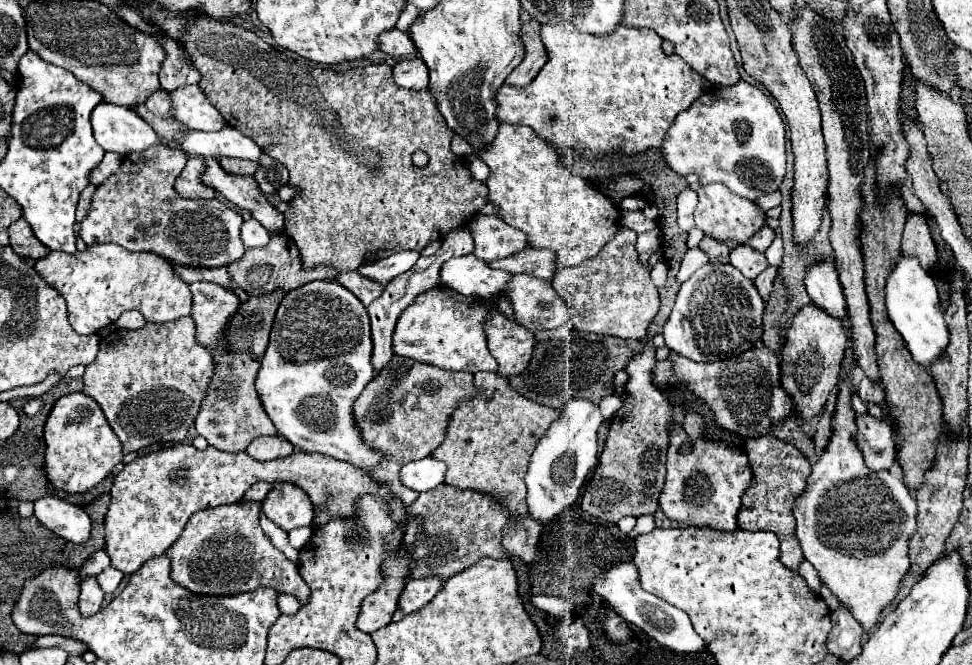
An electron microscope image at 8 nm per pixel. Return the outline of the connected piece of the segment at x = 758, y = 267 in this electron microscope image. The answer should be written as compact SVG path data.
M737 246L733 252L731 252L731 264L747 278L755 280L769 264L767 264L767 258L763 252L757 252L753 250L751 246Z

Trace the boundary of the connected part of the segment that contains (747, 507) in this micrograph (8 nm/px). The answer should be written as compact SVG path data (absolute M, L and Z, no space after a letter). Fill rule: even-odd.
M773 434L751 438L745 444L749 464L753 468L751 488L743 494L743 504L739 510L739 528L743 530L771 530L781 540L781 562L797 570L803 562L803 552L795 540L795 518L793 502L803 492L807 476L811 474L811 464L807 458L791 444L777 440Z

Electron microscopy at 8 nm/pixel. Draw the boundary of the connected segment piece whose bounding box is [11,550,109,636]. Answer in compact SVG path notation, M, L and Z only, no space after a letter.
M97 550L81 570L67 570L67 568L47 568L43 574L39 574L31 584L25 584L23 594L15 606L13 622L19 630L27 634L61 634L67 636L67 632L75 632L79 624L83 624L83 614L79 612L77 598L80 595L80 585L83 576L87 574L99 574L109 566L109 556L105 550Z

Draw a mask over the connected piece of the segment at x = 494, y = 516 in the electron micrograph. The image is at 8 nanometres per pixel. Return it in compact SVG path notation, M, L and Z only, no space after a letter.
M439 484L437 488L419 494L409 506L409 512L423 518L425 528L425 532L419 534L419 520L413 520L405 532L405 544L413 554L411 578L427 578L435 574L451 578L483 556L507 558L507 552L501 546L501 528L507 522L507 510L497 502L491 502L489 496Z

